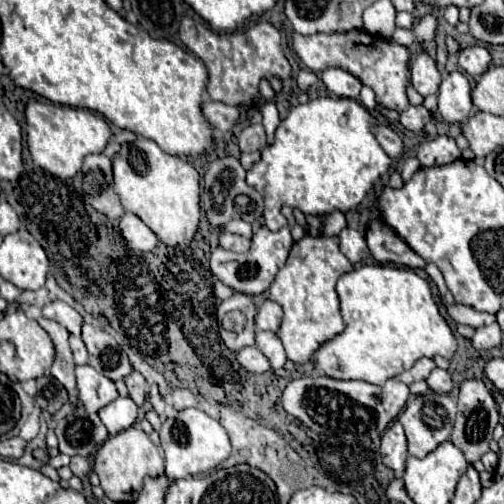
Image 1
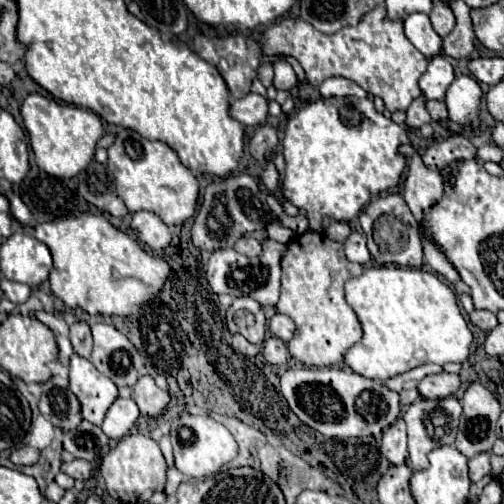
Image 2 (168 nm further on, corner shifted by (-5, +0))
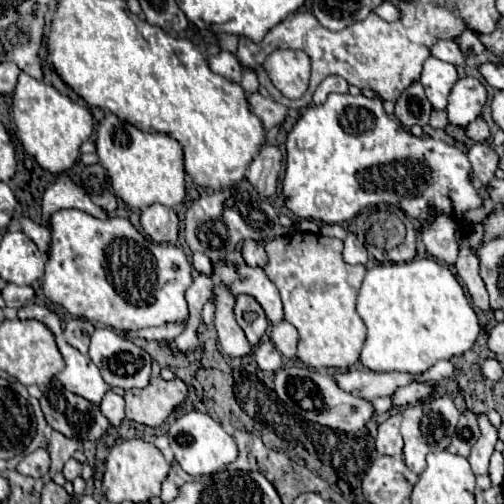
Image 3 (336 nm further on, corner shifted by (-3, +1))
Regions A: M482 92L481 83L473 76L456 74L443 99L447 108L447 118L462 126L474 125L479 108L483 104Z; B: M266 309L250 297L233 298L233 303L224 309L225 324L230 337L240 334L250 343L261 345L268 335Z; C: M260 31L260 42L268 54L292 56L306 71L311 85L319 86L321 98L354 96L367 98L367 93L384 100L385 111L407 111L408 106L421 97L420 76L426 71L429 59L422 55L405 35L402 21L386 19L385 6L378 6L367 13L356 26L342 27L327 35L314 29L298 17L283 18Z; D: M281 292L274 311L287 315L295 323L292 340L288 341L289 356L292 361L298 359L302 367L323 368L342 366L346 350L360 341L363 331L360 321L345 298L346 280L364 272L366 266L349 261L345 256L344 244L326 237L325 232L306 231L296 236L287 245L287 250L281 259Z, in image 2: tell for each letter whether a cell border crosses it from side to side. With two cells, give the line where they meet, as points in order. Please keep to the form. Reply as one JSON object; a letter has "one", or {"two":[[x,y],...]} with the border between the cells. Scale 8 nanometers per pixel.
{"A":"one","B":"one","C":{"two":[[318,85],[330,76],[339,75],[350,78],[367,92]]},"D":"one"}

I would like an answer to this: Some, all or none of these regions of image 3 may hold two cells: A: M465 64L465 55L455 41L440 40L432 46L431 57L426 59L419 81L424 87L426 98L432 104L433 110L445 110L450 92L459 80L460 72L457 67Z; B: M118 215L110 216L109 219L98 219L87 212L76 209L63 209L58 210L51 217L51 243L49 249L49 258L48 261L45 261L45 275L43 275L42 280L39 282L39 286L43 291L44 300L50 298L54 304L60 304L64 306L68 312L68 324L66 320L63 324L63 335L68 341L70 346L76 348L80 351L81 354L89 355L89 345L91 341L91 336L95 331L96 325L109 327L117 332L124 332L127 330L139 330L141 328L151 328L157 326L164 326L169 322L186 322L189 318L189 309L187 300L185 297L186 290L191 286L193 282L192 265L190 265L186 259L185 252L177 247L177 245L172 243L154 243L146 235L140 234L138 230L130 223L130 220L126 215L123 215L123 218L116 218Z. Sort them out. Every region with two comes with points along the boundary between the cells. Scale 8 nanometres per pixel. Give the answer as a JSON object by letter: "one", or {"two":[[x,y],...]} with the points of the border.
{"A":{"two":[[431,57],[437,57],[457,66]]},"B":{"two":[[70,317],[84,317],[97,324]]}}

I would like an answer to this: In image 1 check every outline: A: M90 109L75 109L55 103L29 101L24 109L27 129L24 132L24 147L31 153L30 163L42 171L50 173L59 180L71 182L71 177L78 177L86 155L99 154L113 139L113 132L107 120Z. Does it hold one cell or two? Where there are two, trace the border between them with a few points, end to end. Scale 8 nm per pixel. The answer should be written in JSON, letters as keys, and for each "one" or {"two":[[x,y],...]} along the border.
{"A":"one"}

